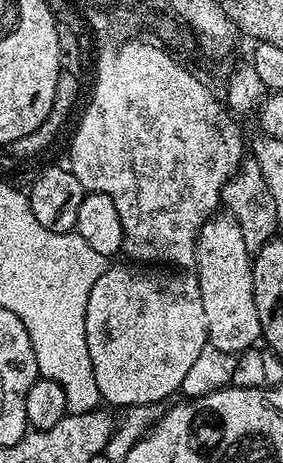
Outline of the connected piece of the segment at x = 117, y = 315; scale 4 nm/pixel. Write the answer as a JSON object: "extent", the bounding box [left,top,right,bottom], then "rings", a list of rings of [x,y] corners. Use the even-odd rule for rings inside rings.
{"extent":[86,263,209,410],"rings":[[[123,263],[108,266],[90,290],[86,302],[86,346],[90,350],[94,382],[98,382],[101,401],[127,410],[138,404],[160,404],[171,392],[179,393],[190,366],[209,343],[200,281],[191,271],[145,270]]]}

